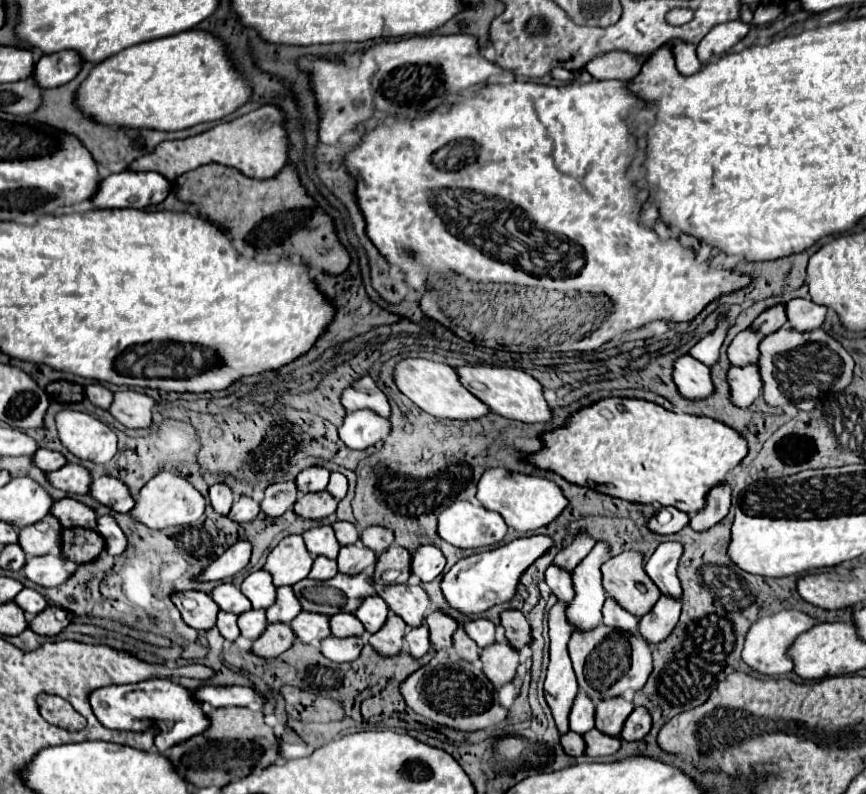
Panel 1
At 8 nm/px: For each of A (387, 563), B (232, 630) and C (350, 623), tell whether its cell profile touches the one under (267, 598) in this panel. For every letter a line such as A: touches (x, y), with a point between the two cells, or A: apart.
A: apart
B: apart
C: apart

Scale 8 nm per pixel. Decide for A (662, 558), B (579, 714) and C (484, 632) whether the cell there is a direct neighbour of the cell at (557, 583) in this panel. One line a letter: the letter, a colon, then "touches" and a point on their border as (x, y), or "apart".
A: apart
B: apart
C: apart

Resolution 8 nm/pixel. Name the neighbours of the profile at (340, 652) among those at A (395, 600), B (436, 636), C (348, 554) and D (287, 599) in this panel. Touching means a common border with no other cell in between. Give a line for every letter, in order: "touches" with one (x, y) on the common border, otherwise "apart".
A: apart
B: apart
C: apart
D: apart

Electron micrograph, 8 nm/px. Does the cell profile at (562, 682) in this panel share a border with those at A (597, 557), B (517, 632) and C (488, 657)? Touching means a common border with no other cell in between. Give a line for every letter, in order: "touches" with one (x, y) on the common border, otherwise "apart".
A: touches (567, 619)
B: apart
C: apart

